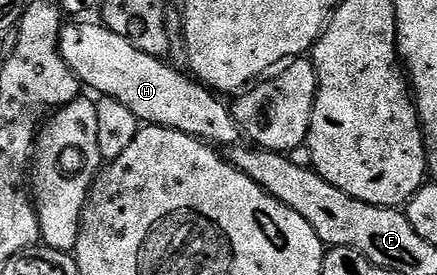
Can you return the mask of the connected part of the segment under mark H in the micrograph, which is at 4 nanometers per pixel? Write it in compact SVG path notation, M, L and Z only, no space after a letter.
M100 22L66 23L61 29L59 50L63 62L67 62L67 66L71 66L73 73L77 75L78 80L88 91L90 88L91 91L97 92L98 97L110 96L123 102L123 106L127 106L127 110L131 110L131 114L135 114L135 118L142 125L170 128L176 132L193 136L196 140L210 146L218 146L217 144L232 146L242 143L243 133L237 124L237 119L233 117L232 107L228 103L224 104L221 101L224 99L218 93L214 92L212 88L206 88L192 75L186 74L184 71L181 73L179 69L164 64L166 61L162 57L143 54L143 50L131 46L131 42L127 42L127 38L119 38L119 34L115 34L104 24Z

